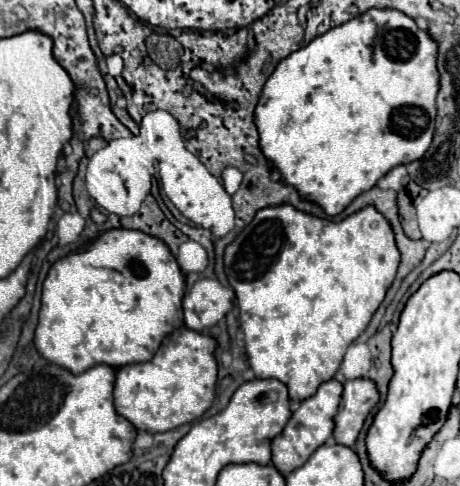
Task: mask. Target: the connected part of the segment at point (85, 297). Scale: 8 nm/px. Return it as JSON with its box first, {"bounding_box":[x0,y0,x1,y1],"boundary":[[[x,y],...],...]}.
{"bounding_box":[34,228,184,374],"boundary":[[[114,228],[102,232],[98,238],[94,238],[86,248],[70,252],[68,256],[60,258],[58,262],[52,264],[44,284],[42,284],[42,308],[40,308],[40,320],[34,332],[34,346],[40,352],[42,358],[46,358],[50,364],[56,364],[60,368],[66,368],[72,374],[80,374],[94,364],[108,364],[112,368],[120,368],[124,364],[134,364],[134,362],[144,362],[150,360],[152,354],[160,348],[162,340],[182,324],[182,294],[184,294],[184,274],[180,266],[176,264],[174,256],[170,254],[168,246],[162,240],[156,240],[154,236],[148,236],[138,230],[126,230],[126,228]]]}

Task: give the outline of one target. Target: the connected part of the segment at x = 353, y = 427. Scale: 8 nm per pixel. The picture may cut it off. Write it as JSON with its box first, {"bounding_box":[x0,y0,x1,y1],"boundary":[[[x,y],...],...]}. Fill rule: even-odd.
{"bounding_box":[334,380,378,446],"boundary":[[[348,380],[344,382],[342,400],[334,416],[334,440],[342,446],[354,446],[358,432],[368,412],[378,404],[378,390],[372,380]]]}

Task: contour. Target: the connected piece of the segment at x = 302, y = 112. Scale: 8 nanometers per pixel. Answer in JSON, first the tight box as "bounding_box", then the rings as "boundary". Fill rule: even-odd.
{"bounding_box":[254,8,440,216],"boundary":[[[372,8],[364,14],[360,14],[358,18],[350,20],[342,26],[336,26],[322,36],[316,36],[308,46],[304,46],[304,48],[288,54],[284,60],[280,60],[280,64],[276,66],[272,76],[266,80],[262,96],[260,96],[256,110],[254,110],[254,124],[256,124],[258,134],[260,134],[260,142],[258,142],[260,150],[266,156],[266,160],[280,172],[280,178],[284,184],[296,188],[304,200],[318,204],[328,216],[336,216],[358,194],[374,188],[376,182],[388,170],[392,170],[394,166],[400,166],[400,164],[410,164],[410,162],[424,156],[424,152],[428,150],[428,146],[432,142],[432,134],[434,134],[436,92],[440,90],[438,80],[440,80],[440,76],[436,70],[436,42],[430,38],[430,34],[418,30],[416,22],[410,16],[404,16],[404,12],[400,12],[400,10]]]}

